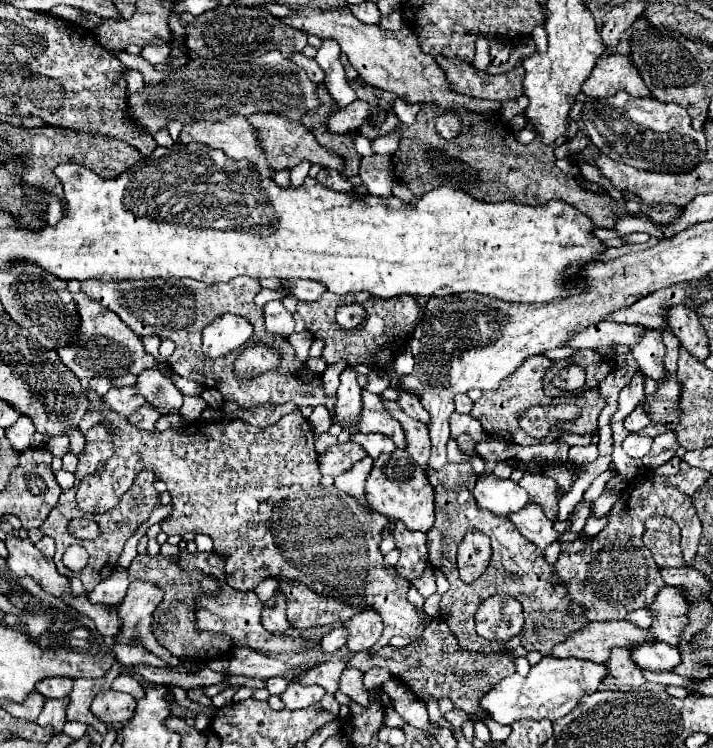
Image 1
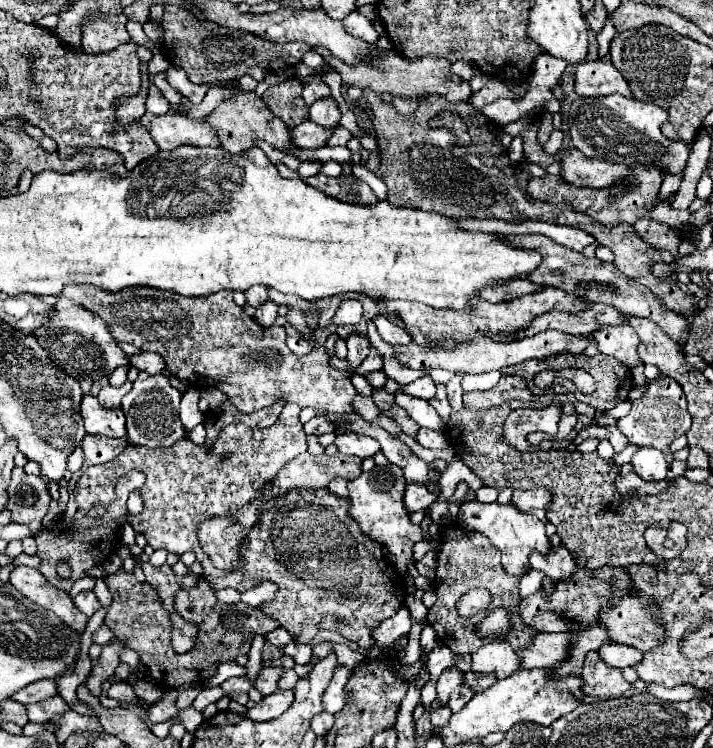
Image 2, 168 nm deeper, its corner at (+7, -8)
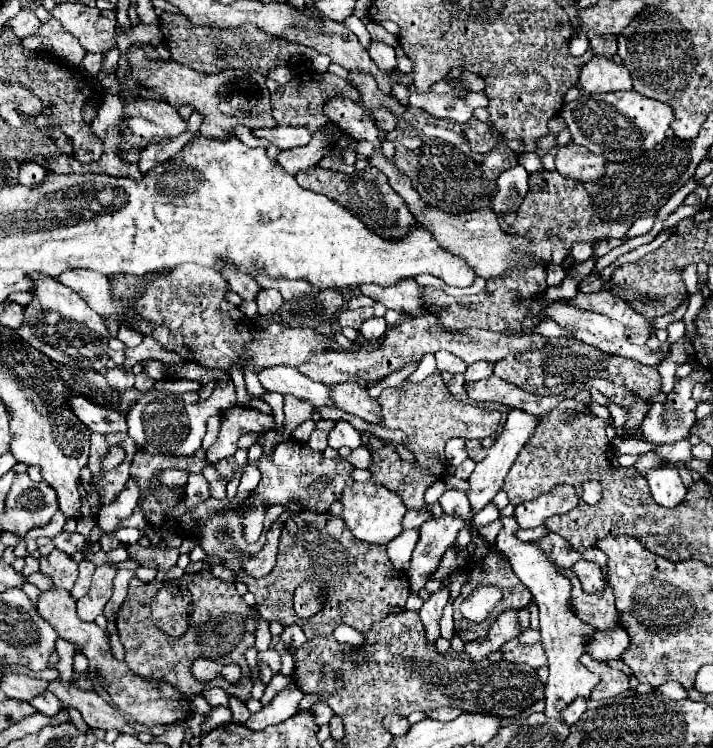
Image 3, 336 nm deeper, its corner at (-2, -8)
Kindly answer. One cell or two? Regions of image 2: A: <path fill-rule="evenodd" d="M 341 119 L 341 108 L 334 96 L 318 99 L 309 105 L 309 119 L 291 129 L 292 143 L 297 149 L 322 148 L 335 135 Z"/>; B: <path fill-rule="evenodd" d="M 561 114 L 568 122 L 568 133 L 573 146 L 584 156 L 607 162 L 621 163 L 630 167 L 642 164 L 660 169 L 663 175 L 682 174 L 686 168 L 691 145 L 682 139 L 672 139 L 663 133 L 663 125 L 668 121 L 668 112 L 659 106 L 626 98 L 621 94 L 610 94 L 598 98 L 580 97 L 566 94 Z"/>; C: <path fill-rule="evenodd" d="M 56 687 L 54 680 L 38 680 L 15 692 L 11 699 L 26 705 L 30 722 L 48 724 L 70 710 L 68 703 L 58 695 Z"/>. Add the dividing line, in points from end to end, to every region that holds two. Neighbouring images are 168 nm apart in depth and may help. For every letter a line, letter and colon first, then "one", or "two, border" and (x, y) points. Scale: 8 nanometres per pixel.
A: two, border (308, 119), (321, 126), (336, 127)
B: one
C: two, border (58, 696), (54, 695), (26, 705)

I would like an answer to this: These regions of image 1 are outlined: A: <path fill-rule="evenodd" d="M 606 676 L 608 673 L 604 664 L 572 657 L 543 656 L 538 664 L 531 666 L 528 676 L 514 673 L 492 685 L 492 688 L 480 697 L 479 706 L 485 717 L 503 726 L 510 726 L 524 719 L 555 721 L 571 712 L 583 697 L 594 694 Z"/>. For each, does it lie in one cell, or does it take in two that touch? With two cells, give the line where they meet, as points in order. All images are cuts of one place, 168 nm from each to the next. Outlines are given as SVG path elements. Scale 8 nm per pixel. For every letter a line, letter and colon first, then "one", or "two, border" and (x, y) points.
A: one

